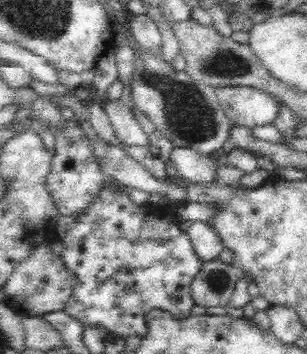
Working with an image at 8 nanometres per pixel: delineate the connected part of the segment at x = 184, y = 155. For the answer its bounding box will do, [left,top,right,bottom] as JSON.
[171,146,217,182]

